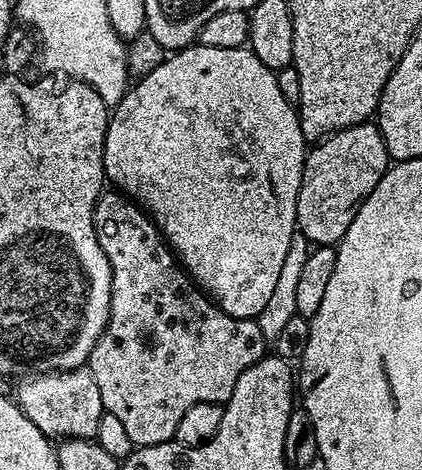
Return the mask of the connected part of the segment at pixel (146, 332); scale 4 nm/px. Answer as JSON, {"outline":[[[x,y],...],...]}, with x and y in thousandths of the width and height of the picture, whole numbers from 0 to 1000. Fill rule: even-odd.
{"outline":[[[254,404],[237,415],[225,434],[225,487],[230,489],[230,515],[239,515],[239,532],[249,532],[249,549],[258,549],[263,568],[263,666],[230,736],[220,736],[216,747],[211,781],[220,796],[220,813],[230,813],[230,830],[239,830],[244,874],[270,881],[296,904],[313,947],[393,945],[412,938],[419,898],[429,898],[429,887],[438,883],[438,872],[448,872],[448,864],[467,864],[467,855],[536,860],[552,838],[552,821],[562,821],[562,809],[571,804],[571,796],[581,796],[581,787],[590,787],[590,779],[600,779],[626,757],[635,747],[637,728],[618,711],[611,679],[552,677],[543,668],[533,668],[498,630],[464,617],[462,598],[429,568],[415,538],[405,534],[405,521],[386,509],[386,496],[370,485],[365,468],[299,415],[273,404]]]}

